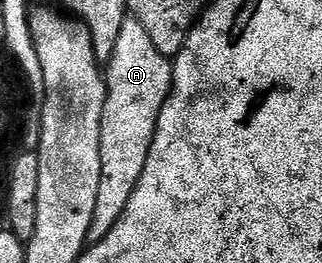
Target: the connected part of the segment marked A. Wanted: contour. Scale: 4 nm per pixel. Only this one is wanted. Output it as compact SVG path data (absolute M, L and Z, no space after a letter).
M133 17L124 21L120 28L120 37L116 37L116 47L112 49L112 57L104 67L106 80L106 104L102 110L100 125L100 189L96 192L96 213L92 213L92 225L88 225L87 244L98 243L108 235L112 225L120 221L120 213L128 209L128 201L132 201L132 193L144 173L144 165L148 161L148 149L152 149L152 141L156 133L156 121L160 109L164 109L164 101L170 92L174 80L173 62L156 45L152 45L152 37L148 37L144 25Z

